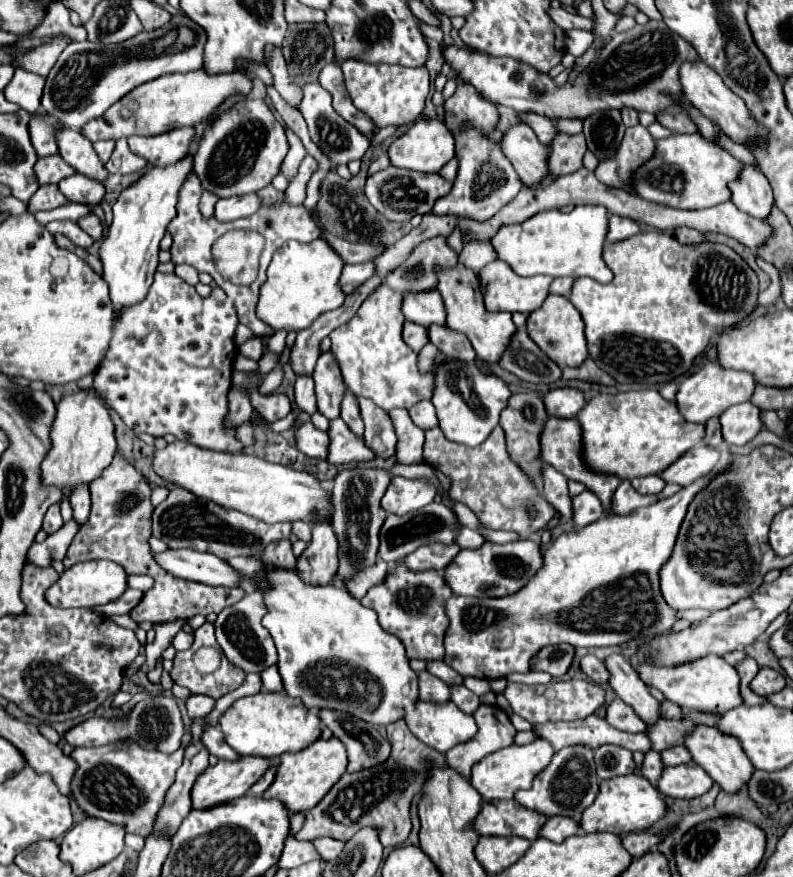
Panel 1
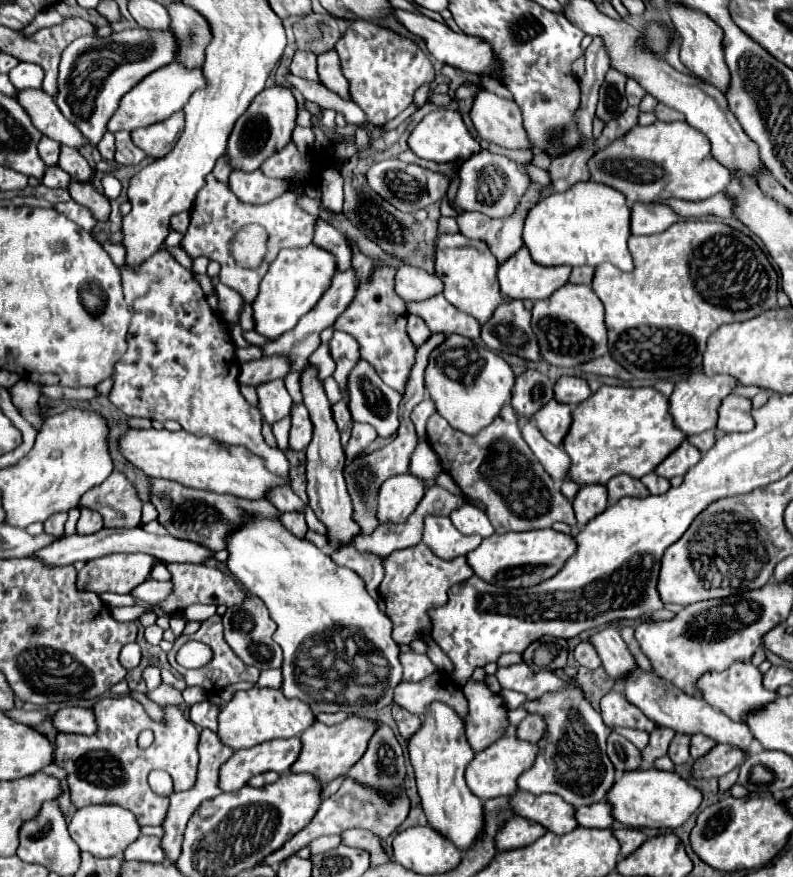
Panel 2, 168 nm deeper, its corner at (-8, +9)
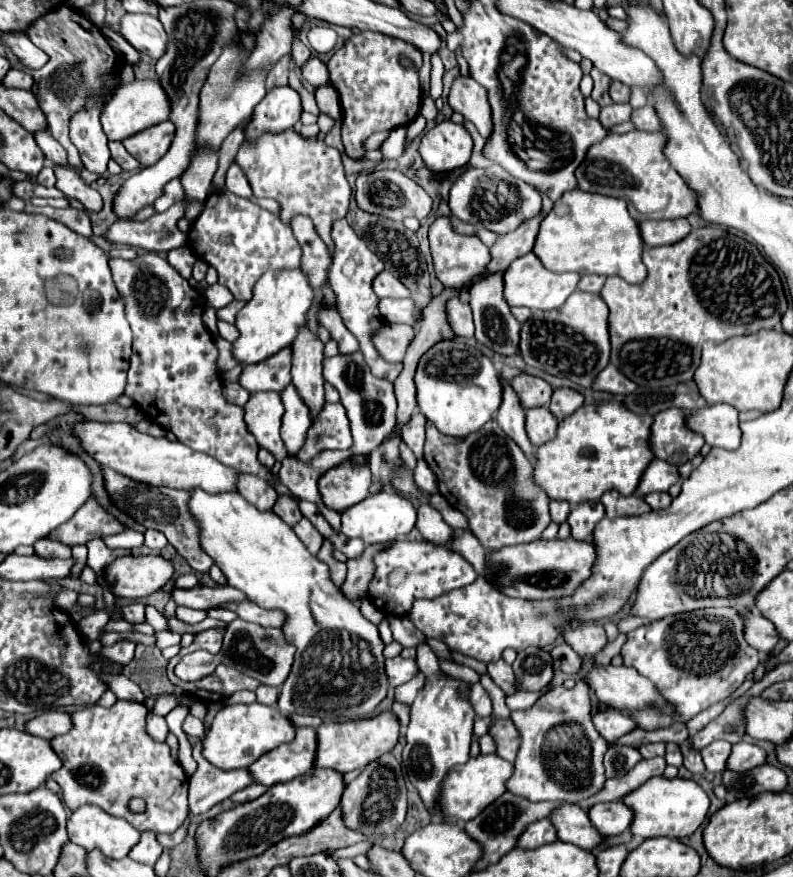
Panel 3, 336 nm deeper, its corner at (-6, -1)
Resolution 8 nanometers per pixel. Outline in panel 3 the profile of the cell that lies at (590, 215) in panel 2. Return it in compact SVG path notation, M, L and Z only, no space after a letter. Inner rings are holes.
M581 189L567 191L555 201L551 213L541 221L533 253L541 259L543 267L553 273L579 273L579 275L617 275L635 285L645 279L645 265L641 261L643 243L637 223L631 219L625 201L585 193Z

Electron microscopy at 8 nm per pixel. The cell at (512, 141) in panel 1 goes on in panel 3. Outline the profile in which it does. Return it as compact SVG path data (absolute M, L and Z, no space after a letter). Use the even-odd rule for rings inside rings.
M457 77L449 93L449 105L453 111L461 113L471 121L483 139L489 139L493 133L493 115L487 91L471 77Z

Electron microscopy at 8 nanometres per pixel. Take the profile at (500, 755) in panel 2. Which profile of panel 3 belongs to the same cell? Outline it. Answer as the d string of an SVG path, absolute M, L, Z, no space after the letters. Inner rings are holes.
M497 753L477 755L477 757L471 757L465 765L453 767L449 771L449 775L445 777L445 783L441 785L441 803L439 803L441 811L449 819L469 821L469 819L477 817L489 803L493 803L507 791L505 783L513 775L513 769L515 769L513 763L505 761Z

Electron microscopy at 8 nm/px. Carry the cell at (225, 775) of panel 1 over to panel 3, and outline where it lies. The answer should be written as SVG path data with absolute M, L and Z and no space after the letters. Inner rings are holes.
M299 727L299 733L291 743L279 745L269 753L261 755L249 767L249 773L253 775L253 781L267 787L275 783L291 781L295 777L305 775L313 767L315 747L317 747L315 729Z

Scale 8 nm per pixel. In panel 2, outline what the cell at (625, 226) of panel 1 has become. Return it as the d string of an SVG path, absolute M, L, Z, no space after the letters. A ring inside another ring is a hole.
M635 203L631 207L631 233L633 235L655 235L669 229L681 217L663 203Z

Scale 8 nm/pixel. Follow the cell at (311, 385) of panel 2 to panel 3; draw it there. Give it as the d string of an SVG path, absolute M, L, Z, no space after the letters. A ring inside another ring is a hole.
M303 327L293 341L293 385L303 399L303 403L311 411L311 419L315 421L317 415L323 411L325 395L323 395L323 343L313 337L313 333Z

